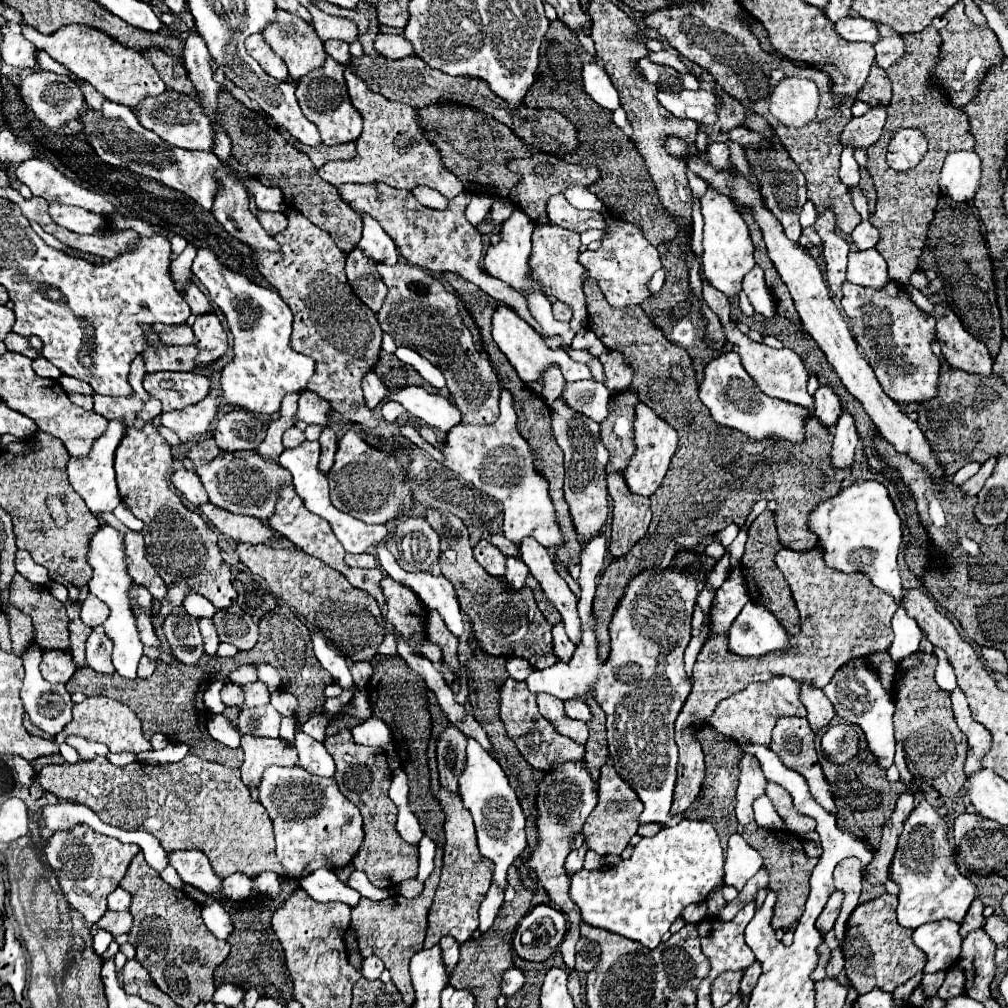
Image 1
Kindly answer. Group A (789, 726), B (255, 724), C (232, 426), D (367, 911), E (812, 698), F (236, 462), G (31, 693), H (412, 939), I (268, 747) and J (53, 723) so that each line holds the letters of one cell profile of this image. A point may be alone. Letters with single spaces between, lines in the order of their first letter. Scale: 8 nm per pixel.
A
B
C
D H
E
F
G J
I

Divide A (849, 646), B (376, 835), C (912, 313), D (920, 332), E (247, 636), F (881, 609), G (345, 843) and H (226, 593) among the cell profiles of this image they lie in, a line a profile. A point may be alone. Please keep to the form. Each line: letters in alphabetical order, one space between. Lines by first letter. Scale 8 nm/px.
A F
B
C D
E
G
H

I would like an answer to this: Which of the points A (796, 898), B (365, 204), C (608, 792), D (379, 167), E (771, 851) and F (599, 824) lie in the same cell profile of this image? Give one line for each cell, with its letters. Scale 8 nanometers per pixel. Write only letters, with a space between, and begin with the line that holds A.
A E
B
C F
D

